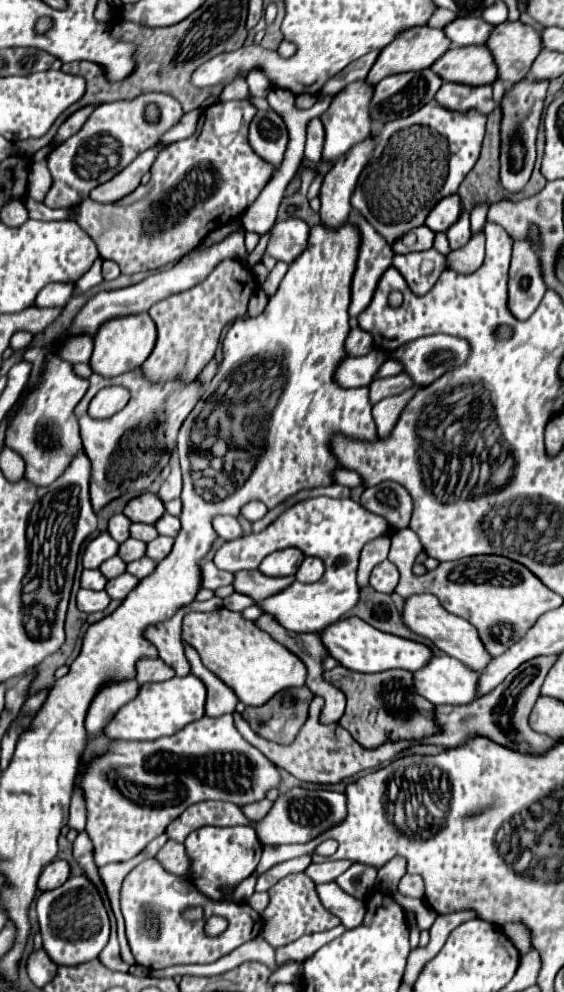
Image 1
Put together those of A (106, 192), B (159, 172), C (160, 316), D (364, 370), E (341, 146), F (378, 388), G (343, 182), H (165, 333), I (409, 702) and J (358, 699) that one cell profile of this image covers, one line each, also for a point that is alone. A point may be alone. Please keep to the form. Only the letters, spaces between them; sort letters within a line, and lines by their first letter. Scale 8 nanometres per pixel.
A
B
C H
D
E
F
G
I J

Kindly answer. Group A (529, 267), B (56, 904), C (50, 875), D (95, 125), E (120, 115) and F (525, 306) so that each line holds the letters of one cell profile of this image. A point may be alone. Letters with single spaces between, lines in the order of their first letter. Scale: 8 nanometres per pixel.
A F
B
C
D E

